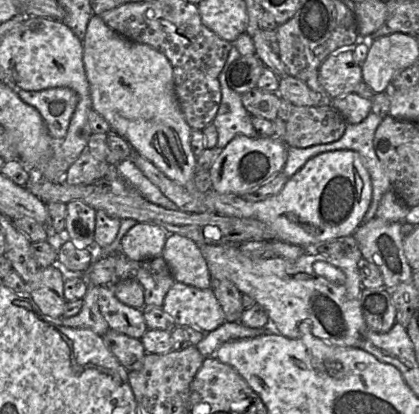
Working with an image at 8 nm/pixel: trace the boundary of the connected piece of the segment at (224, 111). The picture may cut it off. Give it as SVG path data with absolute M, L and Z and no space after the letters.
M232 44L227 61L220 72L221 103L213 121L218 131L216 148L223 150L237 135L249 138L260 137L252 125L252 115L243 106L241 95L232 90L227 83L227 72L232 63L242 55Z

